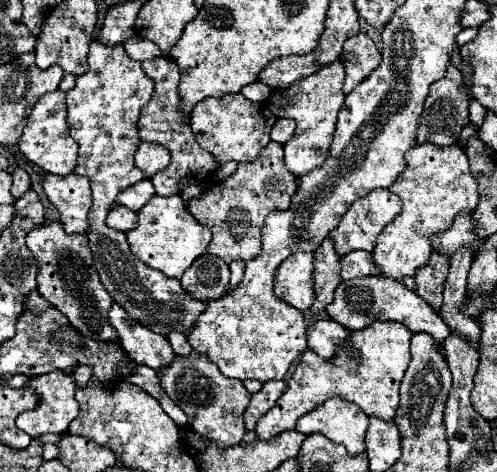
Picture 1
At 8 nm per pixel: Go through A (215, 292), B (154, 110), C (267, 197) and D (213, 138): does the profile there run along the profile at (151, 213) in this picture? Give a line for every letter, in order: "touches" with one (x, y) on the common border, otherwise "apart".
A: touches (192, 263)
B: touches (166, 195)
C: touches (200, 223)
D: apart

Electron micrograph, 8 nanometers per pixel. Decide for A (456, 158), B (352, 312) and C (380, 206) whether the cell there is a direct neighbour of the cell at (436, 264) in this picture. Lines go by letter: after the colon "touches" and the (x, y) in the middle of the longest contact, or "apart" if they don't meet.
A: touches (424, 265)
B: touches (426, 302)
C: apart

